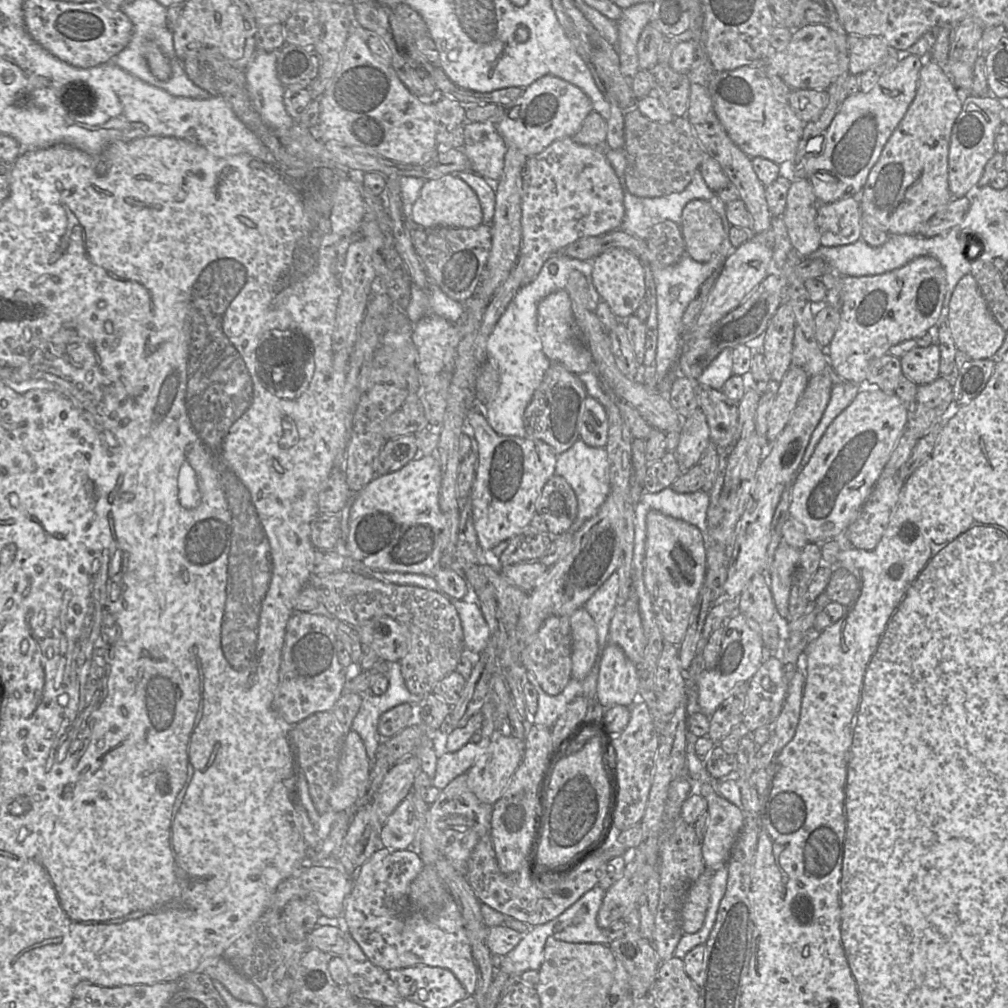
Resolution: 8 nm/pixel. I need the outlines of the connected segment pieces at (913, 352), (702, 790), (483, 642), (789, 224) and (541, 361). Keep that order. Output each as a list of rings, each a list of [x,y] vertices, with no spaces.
[[[931,343],[926,347],[917,345],[901,356],[902,373],[917,385],[928,384],[940,375],[939,359],[938,344]]]
[[[692,779],[690,795],[702,796],[707,802],[707,819],[703,826],[703,837],[701,840],[701,851],[706,868],[719,868],[726,865],[729,851],[743,824],[742,809],[723,798],[708,783]]]
[[[443,593],[455,606],[459,615],[464,647],[471,654],[479,654],[489,644],[489,626],[484,618],[479,603],[472,597],[458,600]]]
[[[807,179],[791,183],[782,216],[791,243],[802,258],[810,256],[821,246],[816,225],[818,206],[818,200]]]
[[[558,253],[544,263],[533,281],[517,291],[488,337],[486,359],[492,359],[497,364],[500,387],[495,399],[484,408],[484,416],[493,430],[500,435],[527,436],[524,427],[525,409],[551,365],[543,352],[537,331],[537,307],[549,294],[565,289],[568,275],[573,270],[580,271],[586,277],[591,300],[597,307],[601,297],[593,284],[592,261],[574,259],[564,253]]]

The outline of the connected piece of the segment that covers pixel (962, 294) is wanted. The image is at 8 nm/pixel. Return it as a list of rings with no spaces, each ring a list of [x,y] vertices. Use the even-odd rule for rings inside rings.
[[[971,274],[964,275],[952,292],[948,305],[947,324],[956,348],[968,354],[971,359],[993,358],[1007,334],[992,316]]]

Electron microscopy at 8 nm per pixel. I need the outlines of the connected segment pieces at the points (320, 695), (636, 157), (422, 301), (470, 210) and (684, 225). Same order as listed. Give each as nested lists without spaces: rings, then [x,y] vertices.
[[[294,612],[285,633],[279,680],[273,707],[288,724],[295,725],[308,716],[331,711],[344,693],[350,672],[339,662],[334,618],[311,612]]]
[[[635,107],[624,115],[624,146],[627,167],[625,186],[634,196],[660,197],[683,191],[693,174],[708,157],[686,117],[678,117],[668,123],[652,121]]]
[[[432,281],[426,289],[414,288],[406,309],[409,320],[415,324],[427,315],[436,315],[457,323],[464,315],[464,302],[450,298]]]
[[[454,174],[425,181],[412,208],[412,223],[423,228],[473,228],[483,223],[479,199],[472,188]]]
[[[689,201],[683,208],[679,226],[685,253],[693,260],[705,263],[718,252],[723,240],[723,226],[719,215],[707,201]]]

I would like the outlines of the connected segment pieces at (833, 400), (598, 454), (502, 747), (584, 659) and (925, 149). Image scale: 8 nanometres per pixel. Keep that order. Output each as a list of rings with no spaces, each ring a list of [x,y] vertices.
[[[842,382],[833,384],[830,391],[830,396],[826,408],[813,429],[804,457],[797,471],[801,471],[808,463],[818,441],[825,432],[826,428],[855,398],[860,389],[865,385],[858,385],[851,382]]]
[[[578,440],[570,449],[558,455],[555,475],[563,477],[573,488],[578,502],[576,519],[568,532],[575,534],[582,525],[595,516],[610,494],[609,462],[605,448],[587,446]]]
[[[494,731],[489,745],[467,771],[467,785],[482,802],[494,804],[524,755],[524,740]]]
[[[580,607],[569,616],[572,633],[571,677],[584,679],[599,659],[600,650],[596,626],[585,607]]]
[[[929,57],[921,58],[925,59],[925,63],[919,73],[915,98],[871,168],[858,196],[862,214],[874,217],[891,235],[916,235],[920,226],[953,199],[948,183],[950,136],[970,92],[958,90],[944,70]]]

